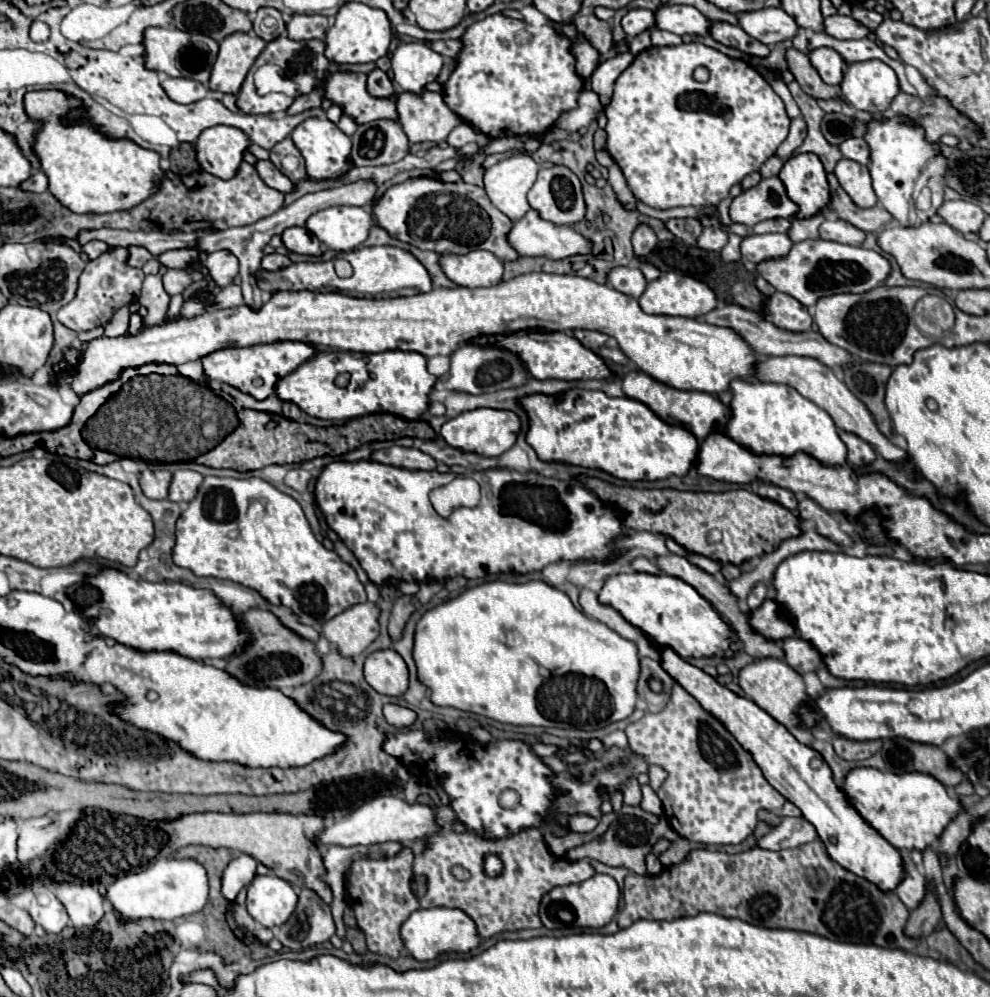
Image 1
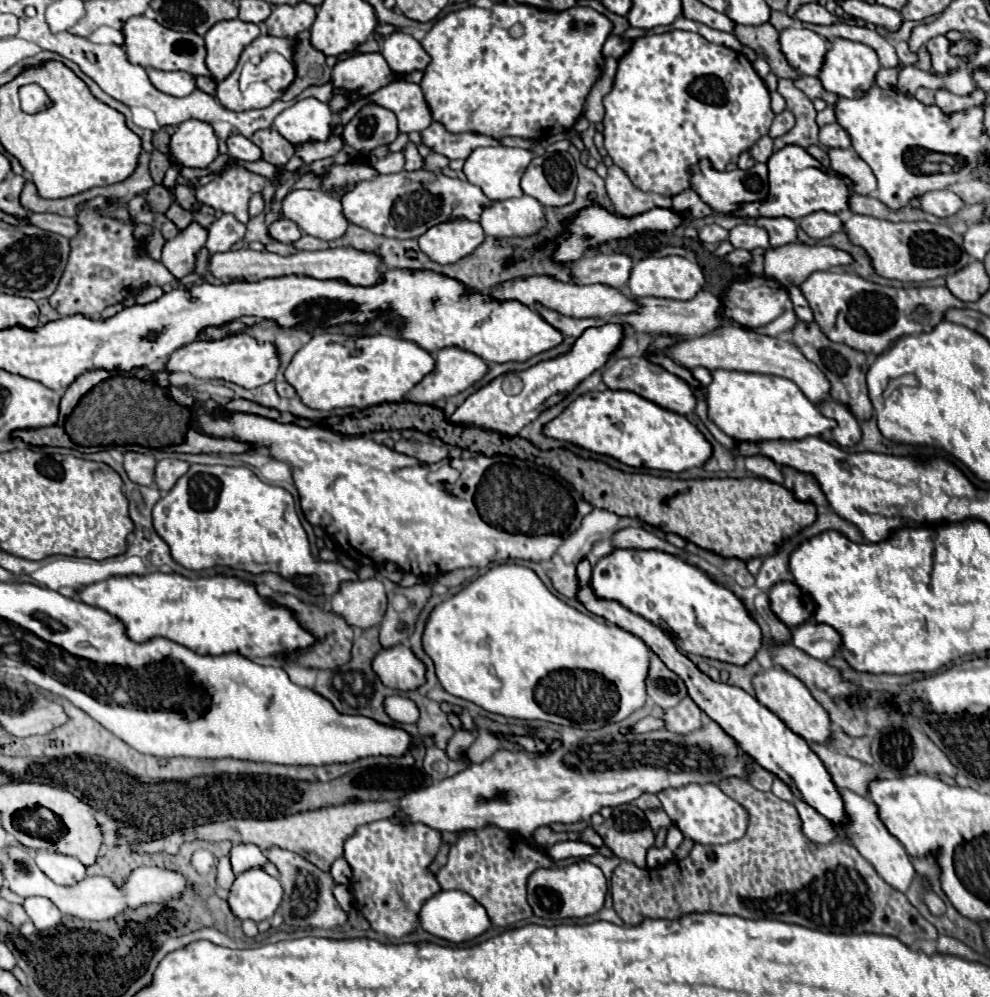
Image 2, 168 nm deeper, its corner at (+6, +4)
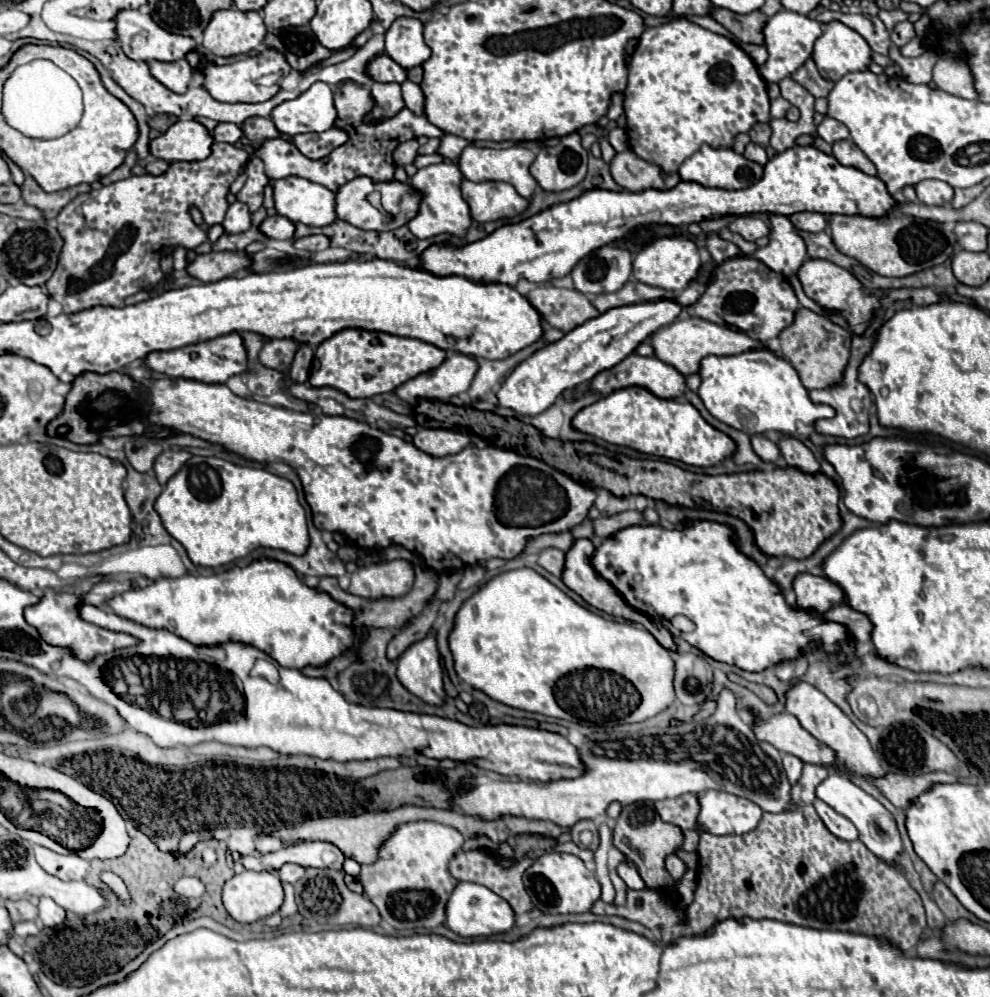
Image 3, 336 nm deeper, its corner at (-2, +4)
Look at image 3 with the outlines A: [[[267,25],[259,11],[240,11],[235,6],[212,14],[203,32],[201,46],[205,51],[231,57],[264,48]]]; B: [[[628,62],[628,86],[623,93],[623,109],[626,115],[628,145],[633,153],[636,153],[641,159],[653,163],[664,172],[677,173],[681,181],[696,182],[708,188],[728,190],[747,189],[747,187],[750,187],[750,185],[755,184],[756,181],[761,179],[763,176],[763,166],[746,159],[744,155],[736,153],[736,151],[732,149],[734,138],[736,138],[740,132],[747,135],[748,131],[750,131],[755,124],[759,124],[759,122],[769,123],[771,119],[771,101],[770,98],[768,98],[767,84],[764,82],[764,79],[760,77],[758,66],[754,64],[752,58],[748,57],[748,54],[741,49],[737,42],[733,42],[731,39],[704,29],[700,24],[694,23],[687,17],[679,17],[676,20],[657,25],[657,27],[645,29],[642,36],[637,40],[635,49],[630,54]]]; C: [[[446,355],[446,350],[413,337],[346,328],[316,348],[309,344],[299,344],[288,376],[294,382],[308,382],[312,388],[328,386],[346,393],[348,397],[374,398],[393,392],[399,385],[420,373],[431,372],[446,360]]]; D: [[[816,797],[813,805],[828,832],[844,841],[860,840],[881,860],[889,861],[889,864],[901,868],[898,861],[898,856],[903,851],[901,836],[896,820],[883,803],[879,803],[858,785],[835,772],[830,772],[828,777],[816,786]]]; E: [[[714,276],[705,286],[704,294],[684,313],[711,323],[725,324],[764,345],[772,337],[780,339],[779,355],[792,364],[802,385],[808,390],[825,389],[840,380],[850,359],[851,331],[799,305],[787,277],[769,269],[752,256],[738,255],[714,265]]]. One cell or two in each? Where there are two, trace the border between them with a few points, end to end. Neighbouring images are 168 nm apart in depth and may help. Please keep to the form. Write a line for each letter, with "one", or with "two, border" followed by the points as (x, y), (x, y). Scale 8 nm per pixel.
A: one
B: two, border (731, 148), (724, 146), (716, 147), (709, 143), (703, 143), (677, 168), (677, 172)
C: two, border (314, 348), (312, 350), (313, 355), (307, 381)
D: two, border (817, 798), (820, 798), (843, 814), (855, 826), (859, 839)
E: two, border (799, 305), (791, 323), (778, 336)

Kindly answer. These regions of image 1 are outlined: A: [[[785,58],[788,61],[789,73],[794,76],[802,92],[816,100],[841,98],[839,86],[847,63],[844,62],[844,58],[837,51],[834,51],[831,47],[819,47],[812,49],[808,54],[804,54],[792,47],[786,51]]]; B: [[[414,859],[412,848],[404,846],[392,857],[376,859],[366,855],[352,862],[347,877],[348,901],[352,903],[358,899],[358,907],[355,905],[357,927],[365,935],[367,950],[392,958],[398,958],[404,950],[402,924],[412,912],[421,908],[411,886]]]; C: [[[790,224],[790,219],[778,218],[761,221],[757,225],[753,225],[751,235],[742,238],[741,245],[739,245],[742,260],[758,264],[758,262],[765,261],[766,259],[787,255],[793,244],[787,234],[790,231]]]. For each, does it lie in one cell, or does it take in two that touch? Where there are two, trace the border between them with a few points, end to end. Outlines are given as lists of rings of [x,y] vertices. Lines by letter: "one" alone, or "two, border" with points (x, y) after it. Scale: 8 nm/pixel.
A: two, border (807, 54), (809, 62), (817, 74), (828, 84), (838, 86)
B: one
C: two, border (751, 231), (756, 233), (776, 231), (786, 234)

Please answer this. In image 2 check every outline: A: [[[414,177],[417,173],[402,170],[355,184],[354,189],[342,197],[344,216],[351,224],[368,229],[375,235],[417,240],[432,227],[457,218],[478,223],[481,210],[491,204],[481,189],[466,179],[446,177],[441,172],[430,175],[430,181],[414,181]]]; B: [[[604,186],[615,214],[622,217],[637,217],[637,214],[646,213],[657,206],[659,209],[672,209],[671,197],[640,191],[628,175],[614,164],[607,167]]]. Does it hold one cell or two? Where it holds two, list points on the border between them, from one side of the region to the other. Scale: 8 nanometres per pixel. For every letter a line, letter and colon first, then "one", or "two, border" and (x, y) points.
A: one
B: one

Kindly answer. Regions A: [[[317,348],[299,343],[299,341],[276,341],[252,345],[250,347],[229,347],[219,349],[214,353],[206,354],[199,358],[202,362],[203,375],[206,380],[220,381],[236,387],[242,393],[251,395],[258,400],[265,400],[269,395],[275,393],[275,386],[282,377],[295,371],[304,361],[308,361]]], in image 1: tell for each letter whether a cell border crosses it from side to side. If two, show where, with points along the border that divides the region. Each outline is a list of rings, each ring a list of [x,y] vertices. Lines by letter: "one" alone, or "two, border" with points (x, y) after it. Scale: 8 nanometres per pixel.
A: one

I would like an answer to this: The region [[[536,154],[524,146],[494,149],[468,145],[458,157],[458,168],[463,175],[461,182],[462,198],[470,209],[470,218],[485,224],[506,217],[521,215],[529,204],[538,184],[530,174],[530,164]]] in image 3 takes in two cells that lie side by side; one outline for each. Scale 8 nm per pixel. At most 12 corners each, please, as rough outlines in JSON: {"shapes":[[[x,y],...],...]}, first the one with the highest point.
{"shapes":[[[468,145],[458,157],[463,178],[503,181],[529,199],[536,154],[524,146]],[[463,178],[470,218],[485,224],[521,215],[529,204],[503,181]]]}

